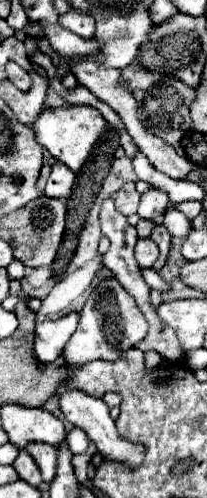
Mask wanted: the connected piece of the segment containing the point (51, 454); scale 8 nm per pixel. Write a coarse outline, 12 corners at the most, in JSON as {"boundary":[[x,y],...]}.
{"boundary":[[31,443],[27,453],[37,461],[43,481],[55,477],[55,447]]}

